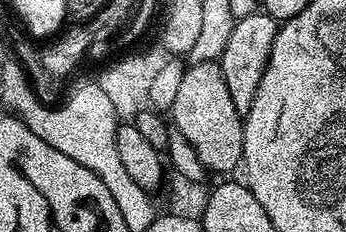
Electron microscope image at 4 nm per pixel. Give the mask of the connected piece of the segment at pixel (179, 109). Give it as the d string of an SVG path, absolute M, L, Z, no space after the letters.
M216 61L192 63L185 68L170 116L171 124L182 131L209 174L232 175L235 169L237 172L241 168L244 159L244 119L238 107L234 107L234 99L230 99L226 79L222 79L222 71Z

